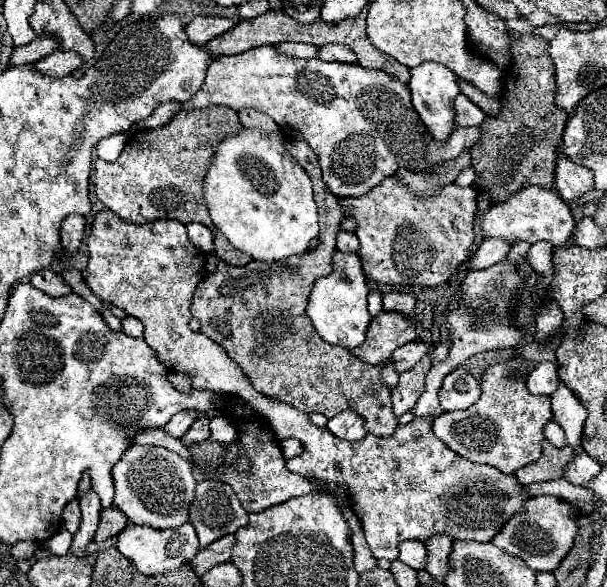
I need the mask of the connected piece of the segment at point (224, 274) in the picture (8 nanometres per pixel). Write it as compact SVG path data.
M285 140L285 148L289 152L289 156L293 160L297 160L297 164L311 176L313 180L313 192L315 192L315 202L319 208L319 244L299 256L287 258L287 260L279 260L279 262L263 262L263 260L253 260L245 266L229 266L225 262L219 262L215 274L209 274L205 280L201 280L195 288L193 294L193 302L191 302L191 314L201 322L201 332L205 332L205 336L209 336L213 342L217 342L227 354L229 358L233 358L243 374L249 378L249 382L253 384L253 388L257 392L261 392L263 396L269 398L269 384L273 384L271 388L271 398L281 400L281 376L329 376L327 382L313 382L311 386L299 386L293 390L293 394L289 396L289 404L299 408L301 412L319 412L327 418L337 416L343 410L353 410L357 412L363 420L365 420L365 430L373 436L391 436L397 428L397 418L393 418L393 410L389 406L389 388L383 386L381 382L381 370L385 366L393 366L395 372L405 372L409 368L413 368L423 356L425 352L429 352L429 346L425 342L409 342L403 344L401 348L397 348L391 358L383 364L365 364L363 360L355 358L349 350L345 350L343 346L333 346L329 342L325 342L313 328L305 308L309 302L309 294L311 288L315 284L317 278L331 274L331 258L335 252L335 236L339 230L341 220L345 218L345 214L341 214L341 208L337 206L337 198L329 192L329 188L323 184L321 180L321 166L319 160L315 156L315 152L309 148L307 142L303 140Z

